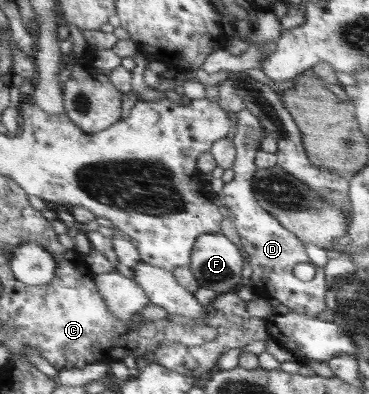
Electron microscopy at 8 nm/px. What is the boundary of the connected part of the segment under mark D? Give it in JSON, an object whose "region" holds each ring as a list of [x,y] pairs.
{"region":[[[247,108],[235,112],[232,117],[233,132],[230,138],[236,149],[232,167],[234,176],[229,183],[224,183],[223,189],[217,194],[221,205],[224,205],[229,212],[228,218],[235,224],[237,232],[239,232],[241,248],[249,257],[253,275],[247,283],[253,287],[258,298],[275,298],[286,305],[291,312],[320,317],[327,307],[324,268],[313,265],[315,277],[311,281],[305,281],[305,277],[297,277],[297,269],[301,269],[301,265],[311,264],[313,261],[313,257],[309,257],[309,245],[284,229],[273,215],[267,213],[257,203],[253,195],[251,185],[252,177],[257,171],[256,155],[260,151],[261,142],[266,134],[260,125],[260,119]]]}

